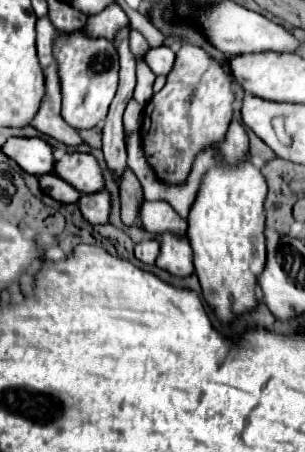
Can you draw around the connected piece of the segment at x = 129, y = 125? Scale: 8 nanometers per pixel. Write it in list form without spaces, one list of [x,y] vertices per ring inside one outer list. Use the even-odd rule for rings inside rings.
[[[129,101],[127,109],[125,109],[125,115],[123,115],[125,141],[129,139],[131,133],[135,133],[135,131],[141,129],[141,113],[143,113],[143,107],[141,107],[137,101]]]

